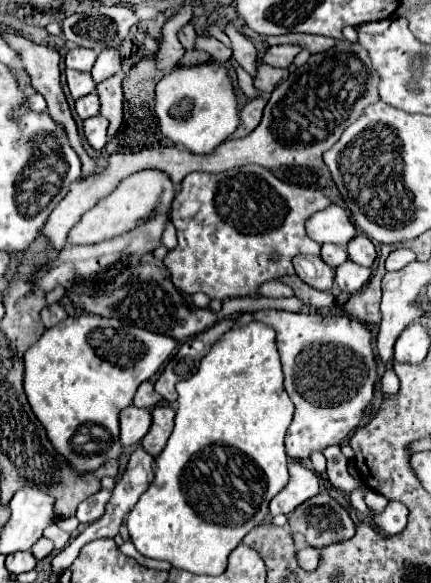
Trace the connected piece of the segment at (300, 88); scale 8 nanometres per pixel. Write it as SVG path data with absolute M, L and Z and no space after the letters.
M338 41L330 51L316 53L308 59L306 65L296 67L290 77L272 91L264 107L264 117L250 135L242 139L226 139L212 153L206 155L196 155L180 147L158 147L138 153L112 153L108 157L108 167L102 173L80 179L70 187L68 197L62 199L56 205L54 213L48 217L42 235L52 241L54 251L62 249L66 245L68 231L80 221L86 211L90 211L100 199L112 193L124 177L148 167L166 171L172 177L174 185L180 185L180 181L194 171L222 173L248 163L256 163L266 169L294 165L320 167L322 153L340 139L344 129L352 125L358 115L362 115L362 109L366 105L380 99L376 93L376 85L378 77L374 77L374 69L370 65L370 59L366 57L366 51L358 43Z

